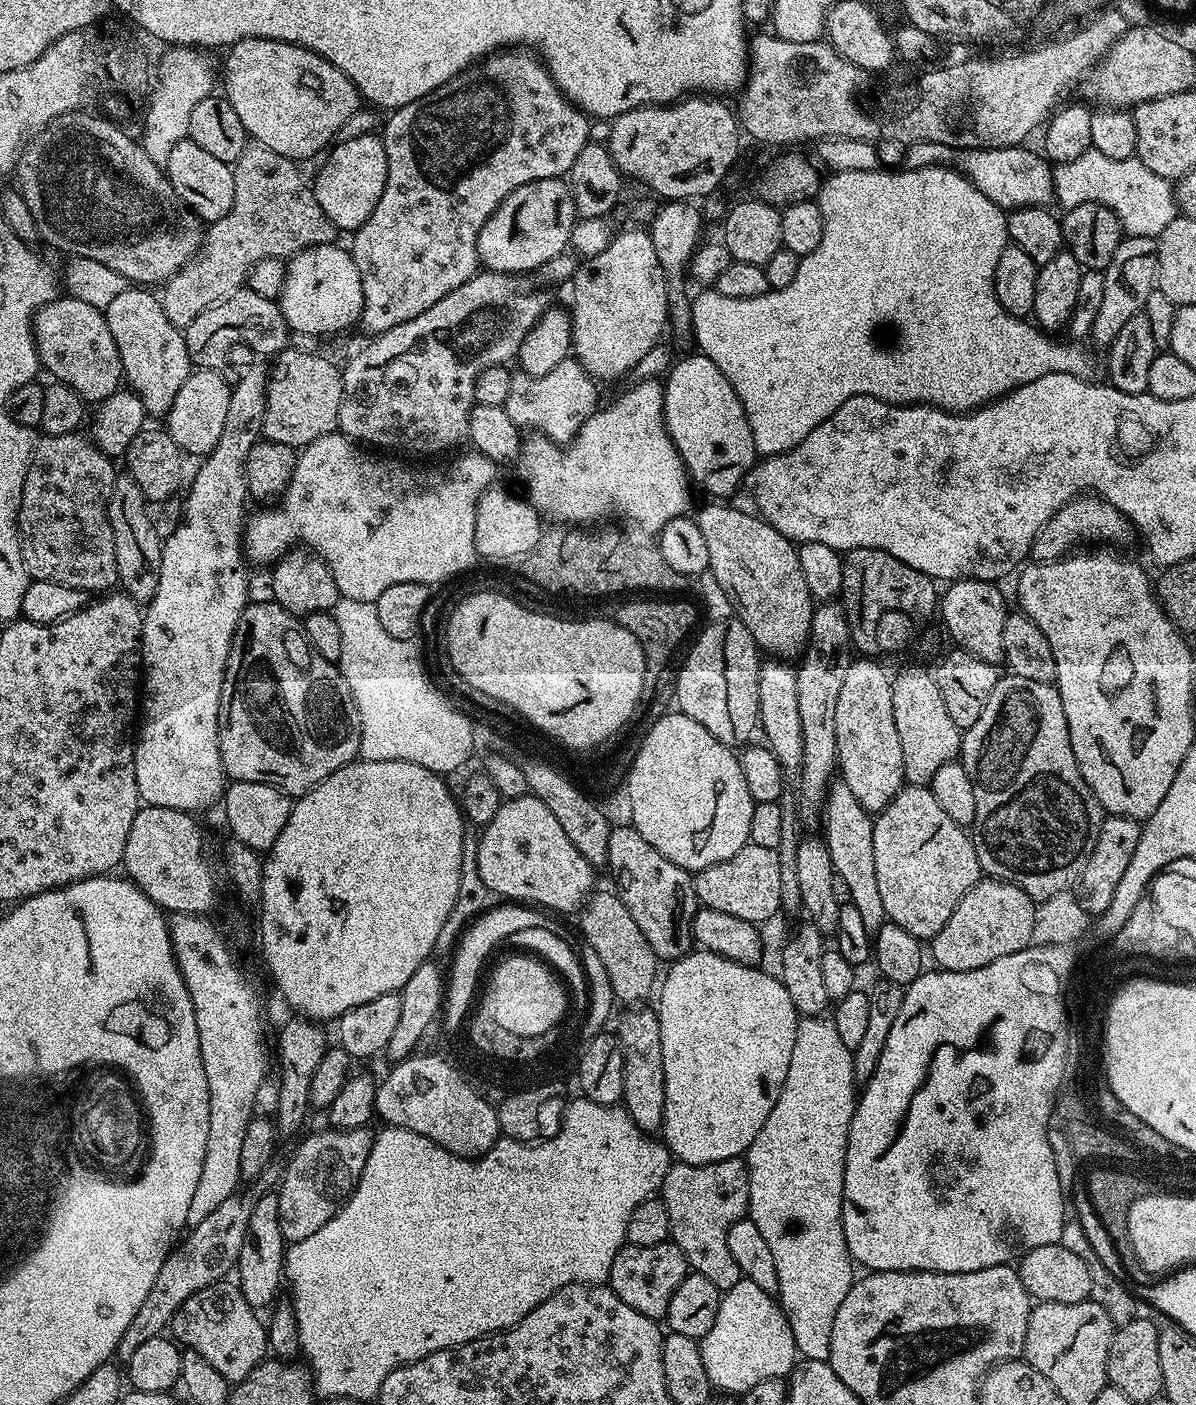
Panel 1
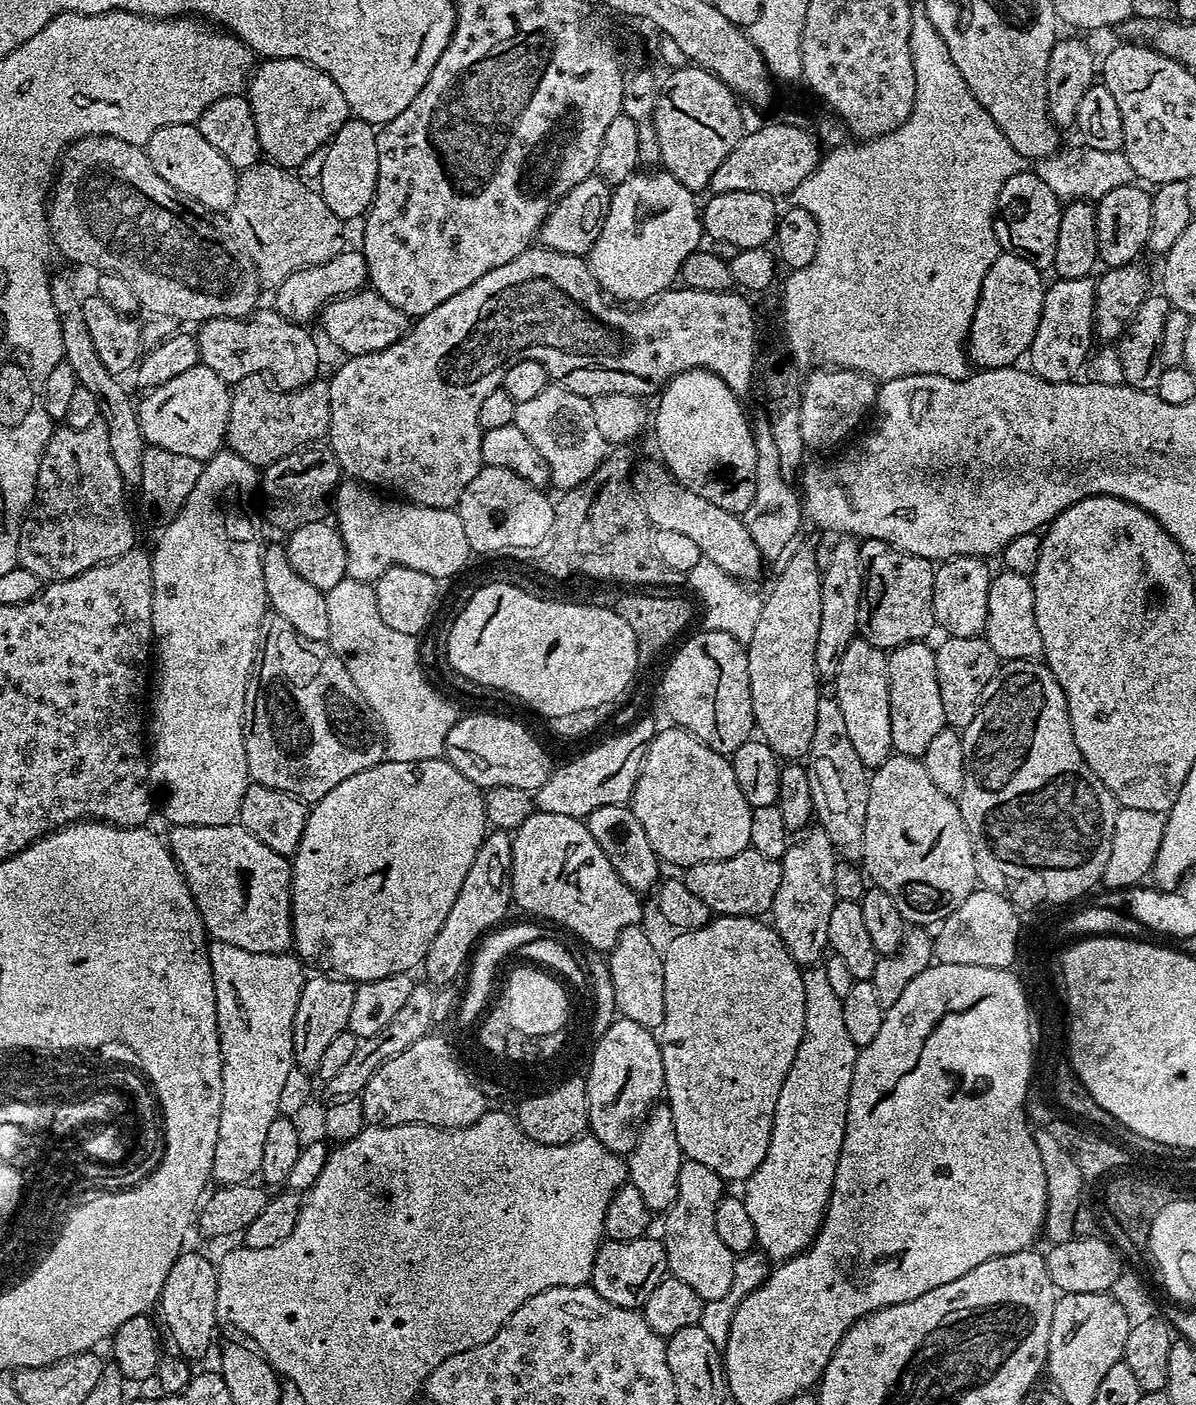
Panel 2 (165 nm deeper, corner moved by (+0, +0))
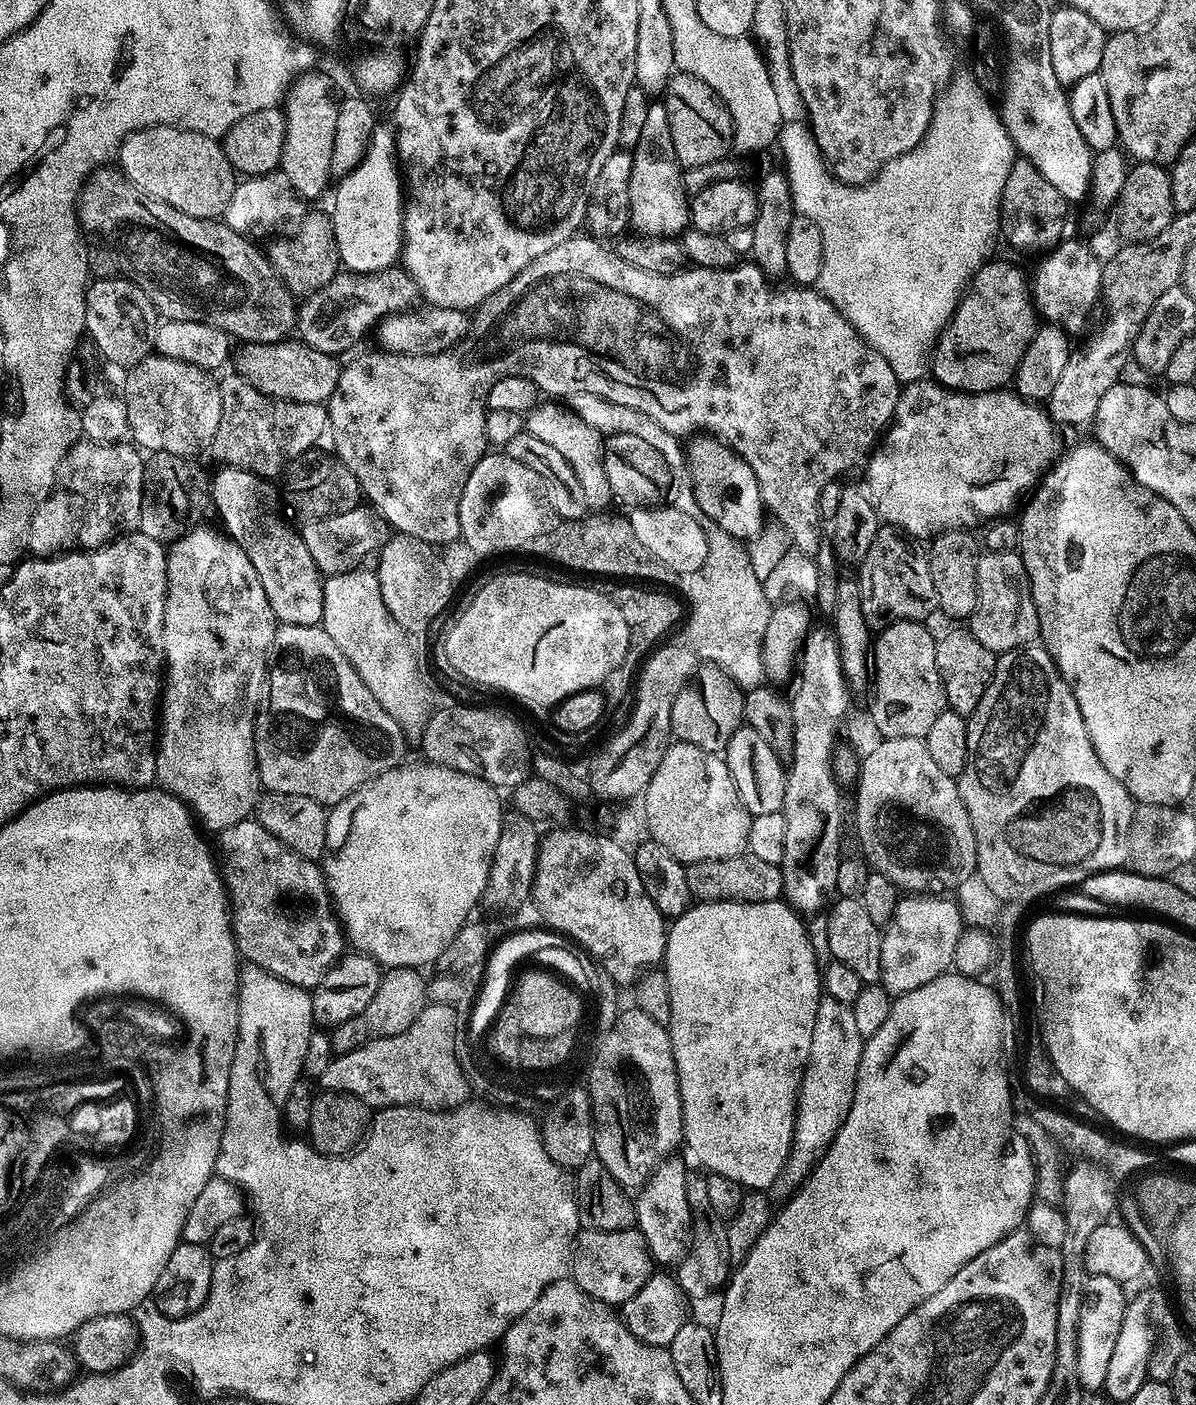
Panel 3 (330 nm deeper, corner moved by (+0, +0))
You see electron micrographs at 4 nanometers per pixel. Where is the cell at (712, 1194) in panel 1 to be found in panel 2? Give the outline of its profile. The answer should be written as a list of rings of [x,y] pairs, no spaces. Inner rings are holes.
[[[685,1159],[678,1170],[678,1192],[663,1217],[662,1239],[669,1273],[686,1282],[706,1302],[726,1298],[734,1282],[736,1256],[726,1246],[722,1246],[722,1238],[718,1238],[718,1230],[714,1226],[714,1214],[724,1195],[726,1184],[718,1173],[710,1170],[710,1166]]]

